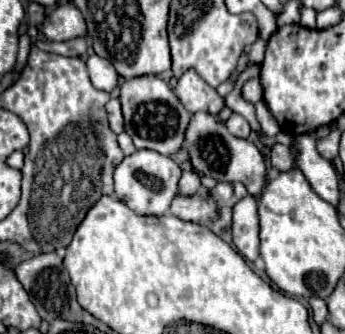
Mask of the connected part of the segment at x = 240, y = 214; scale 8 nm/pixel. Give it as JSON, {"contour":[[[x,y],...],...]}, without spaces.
{"contour":[[[246,196],[234,206],[232,236],[242,258],[254,262],[258,258],[258,198]]]}

